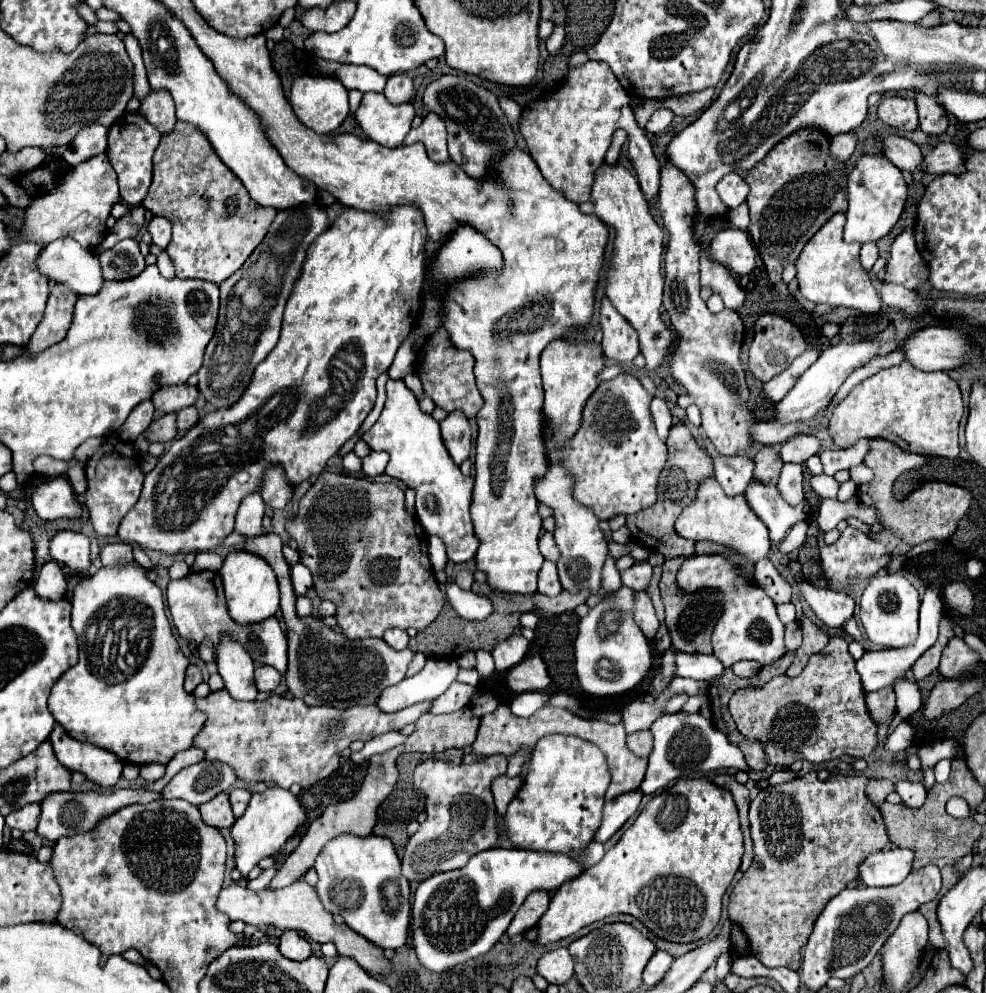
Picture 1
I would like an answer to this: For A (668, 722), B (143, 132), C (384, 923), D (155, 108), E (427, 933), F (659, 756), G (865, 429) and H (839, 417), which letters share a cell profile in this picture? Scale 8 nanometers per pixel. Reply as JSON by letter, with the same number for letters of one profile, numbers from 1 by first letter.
{"A":1,"B":2,"C":3,"D":4,"E":5,"F":1,"G":6,"H":6}

